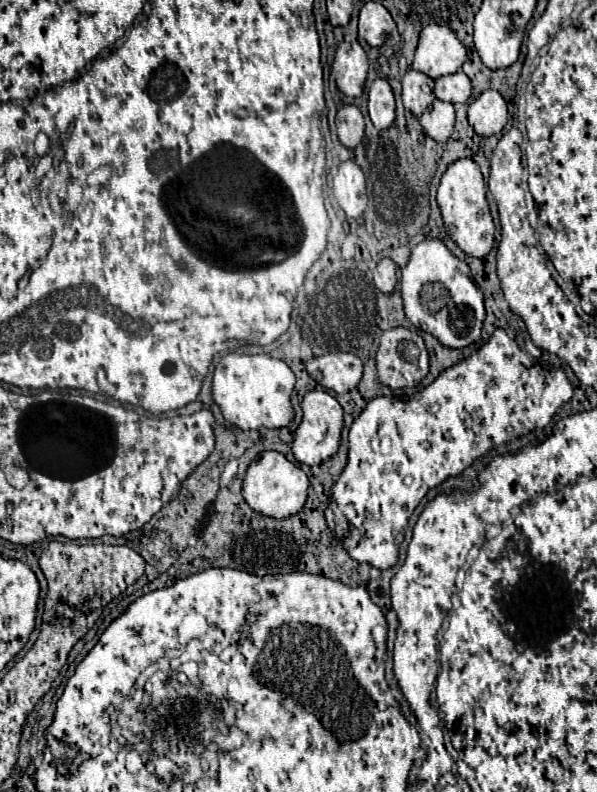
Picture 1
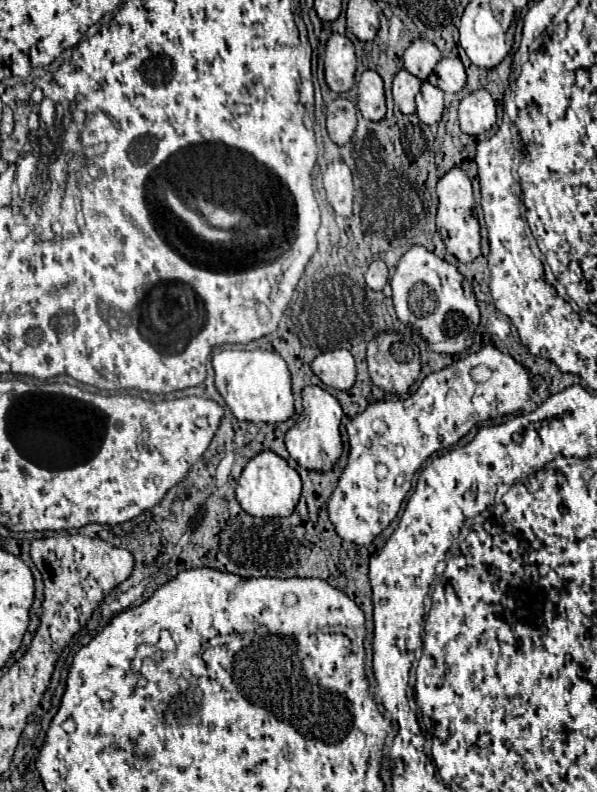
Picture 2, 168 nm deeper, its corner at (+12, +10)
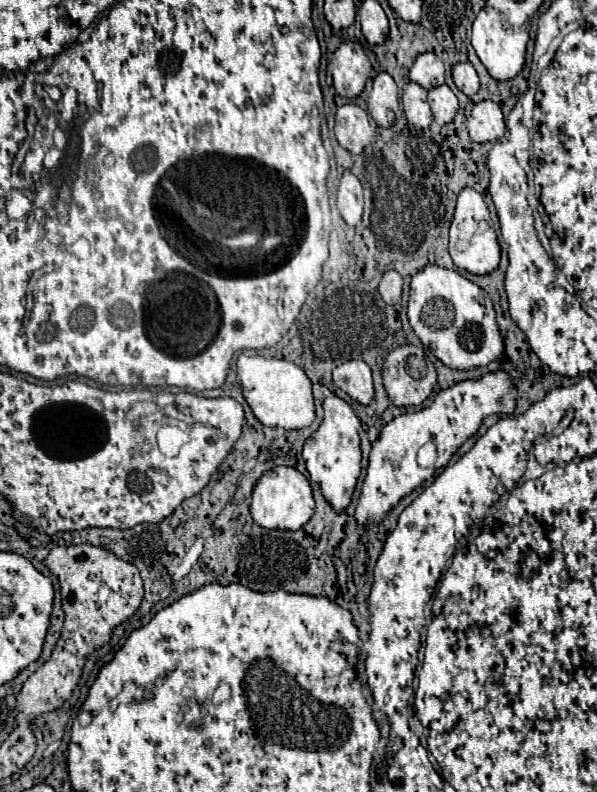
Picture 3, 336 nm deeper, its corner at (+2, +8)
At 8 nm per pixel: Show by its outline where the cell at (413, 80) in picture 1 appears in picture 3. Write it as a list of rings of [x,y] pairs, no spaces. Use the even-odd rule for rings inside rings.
[[[408,83],[402,95],[402,105],[404,105],[408,123],[422,129],[428,129],[432,125],[432,111],[430,111],[426,95],[428,93],[418,83]]]

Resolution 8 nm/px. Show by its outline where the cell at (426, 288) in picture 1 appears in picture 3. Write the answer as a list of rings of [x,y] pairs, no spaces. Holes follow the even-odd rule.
[[[428,265],[414,275],[410,281],[408,319],[422,345],[450,369],[470,371],[496,361],[504,353],[504,337],[496,323],[492,299],[458,271]]]

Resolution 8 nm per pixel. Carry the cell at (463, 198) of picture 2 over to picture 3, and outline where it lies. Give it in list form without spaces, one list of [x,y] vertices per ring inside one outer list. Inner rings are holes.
[[[470,187],[462,189],[458,195],[458,205],[454,213],[454,221],[450,225],[450,257],[458,269],[464,269],[474,275],[490,275],[498,269],[500,263],[500,245],[494,229],[488,225],[490,211],[482,199],[482,195]]]

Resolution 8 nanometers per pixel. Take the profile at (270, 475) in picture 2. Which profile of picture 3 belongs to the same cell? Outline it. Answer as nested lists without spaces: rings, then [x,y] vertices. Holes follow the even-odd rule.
[[[274,467],[264,473],[254,487],[250,513],[256,525],[264,529],[280,529],[280,531],[298,531],[304,527],[314,513],[314,499],[308,479],[294,467]]]

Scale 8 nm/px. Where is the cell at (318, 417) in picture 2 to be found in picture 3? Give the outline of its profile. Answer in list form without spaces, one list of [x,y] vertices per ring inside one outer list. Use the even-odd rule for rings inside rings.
[[[332,395],[324,401],[324,421],[322,421],[320,429],[304,443],[302,457],[306,461],[310,479],[320,485],[324,499],[330,503],[330,507],[336,513],[342,513],[350,505],[352,493],[354,493],[358,477],[360,477],[362,451],[360,451],[360,433],[358,431],[360,431],[360,421],[358,421],[356,413],[352,411],[352,407],[344,399]]]

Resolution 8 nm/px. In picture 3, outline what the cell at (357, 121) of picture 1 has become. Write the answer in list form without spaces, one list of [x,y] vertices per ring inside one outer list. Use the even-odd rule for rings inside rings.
[[[346,103],[336,111],[334,133],[340,147],[350,151],[352,155],[358,155],[364,151],[364,147],[372,143],[374,137],[370,115],[362,107],[354,103]]]

